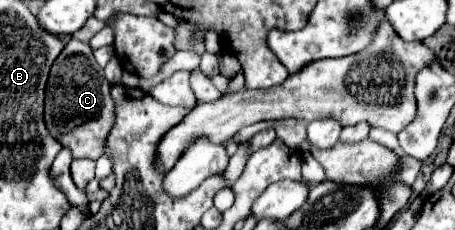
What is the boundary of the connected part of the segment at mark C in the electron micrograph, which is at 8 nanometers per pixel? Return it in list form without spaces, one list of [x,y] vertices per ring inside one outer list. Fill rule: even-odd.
[[[72,38],[52,64],[46,84],[44,122],[48,132],[72,152],[72,158],[96,160],[106,150],[106,138],[114,126],[114,100],[104,70],[94,60],[92,48]]]

